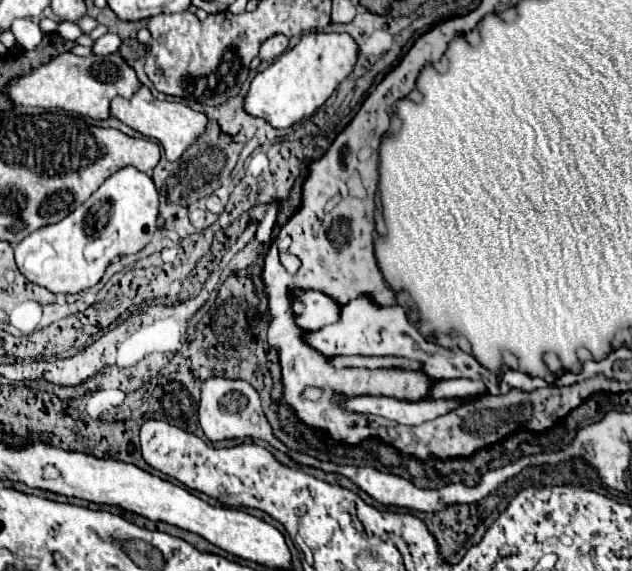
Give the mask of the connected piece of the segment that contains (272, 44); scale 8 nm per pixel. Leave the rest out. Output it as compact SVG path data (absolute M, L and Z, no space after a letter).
M276 34L276 36L270 36L262 46L260 46L260 58L262 60L276 60L282 52L286 52L288 48L288 38L282 36L282 34Z

